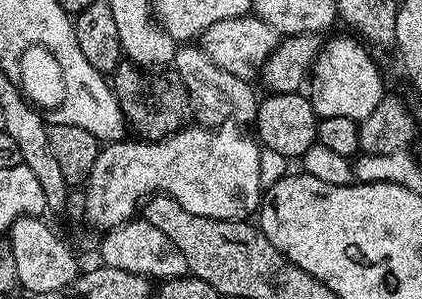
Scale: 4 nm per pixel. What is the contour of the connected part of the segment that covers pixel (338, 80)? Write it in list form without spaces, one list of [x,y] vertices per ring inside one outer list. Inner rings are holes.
[[[349,37],[328,40],[318,51],[308,75],[308,97],[319,118],[348,116],[348,120],[359,123],[376,112],[376,104],[380,104],[384,90],[382,74],[369,54],[371,51],[357,37]]]

